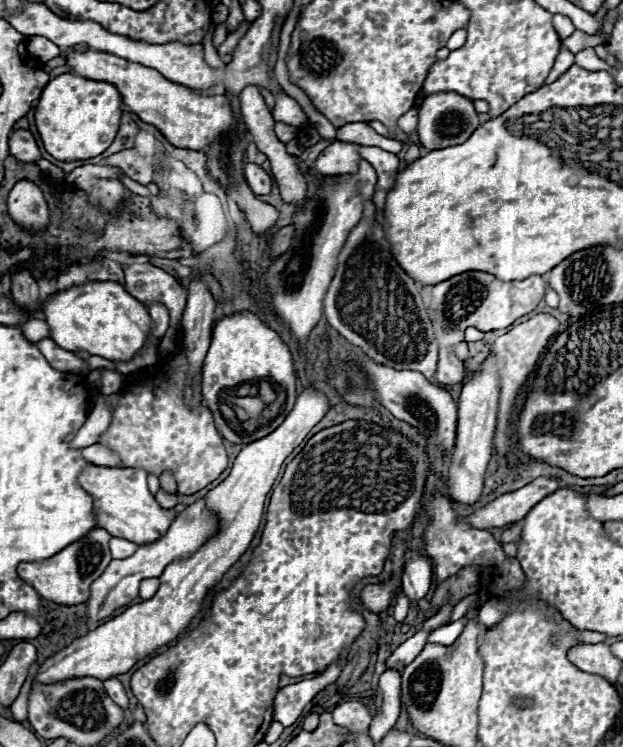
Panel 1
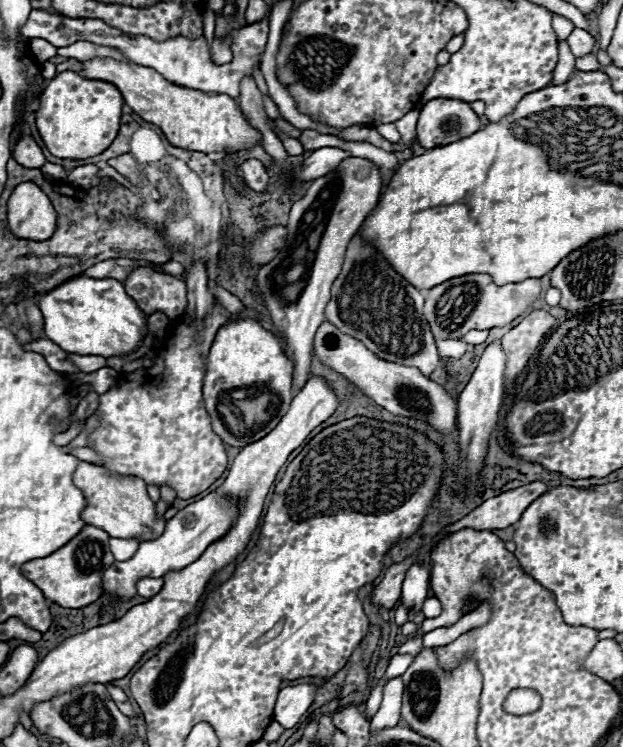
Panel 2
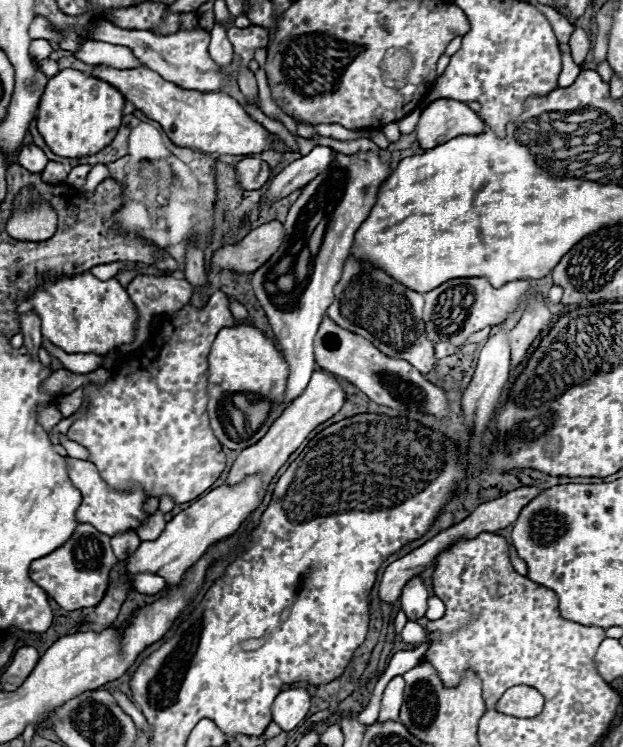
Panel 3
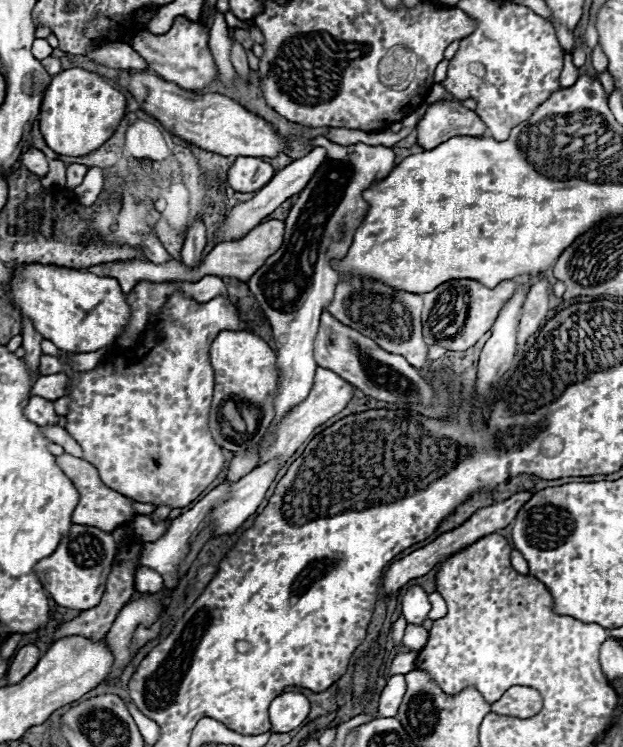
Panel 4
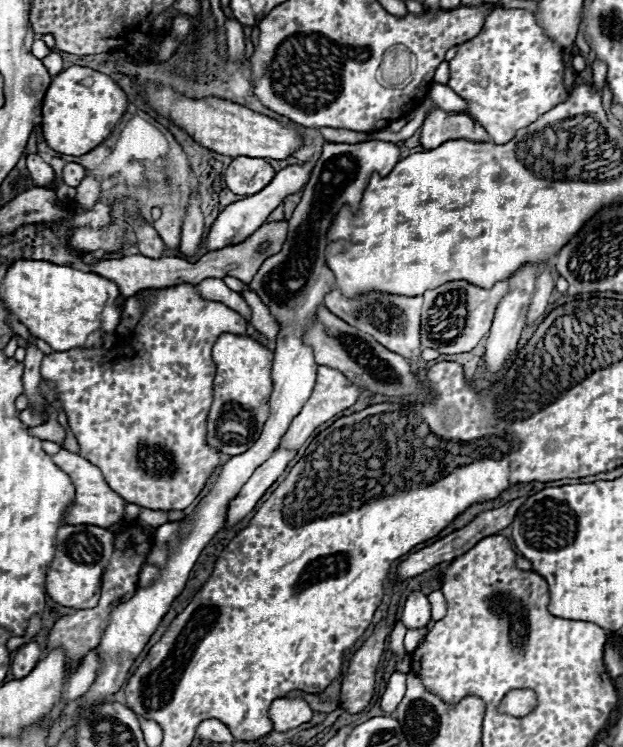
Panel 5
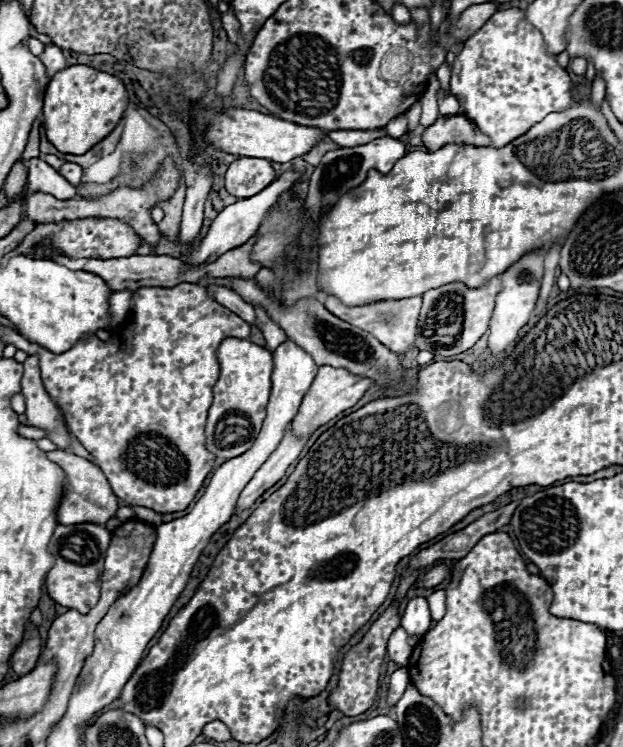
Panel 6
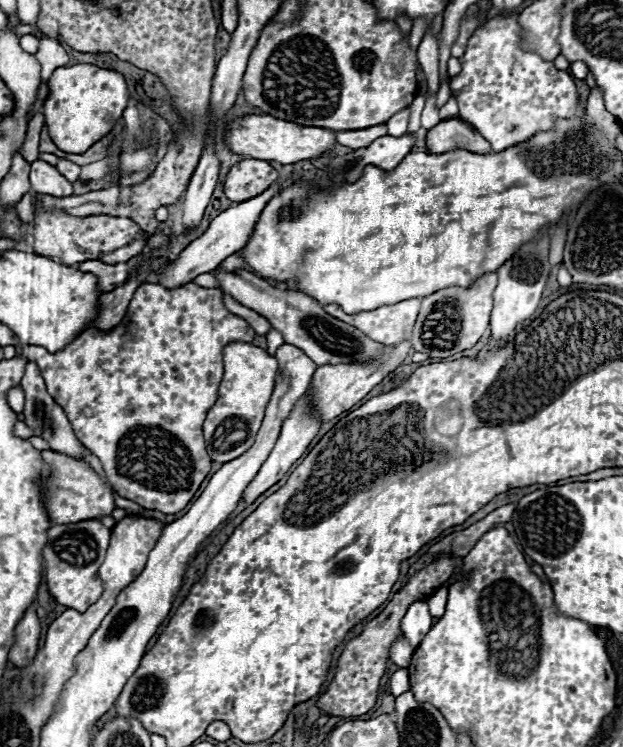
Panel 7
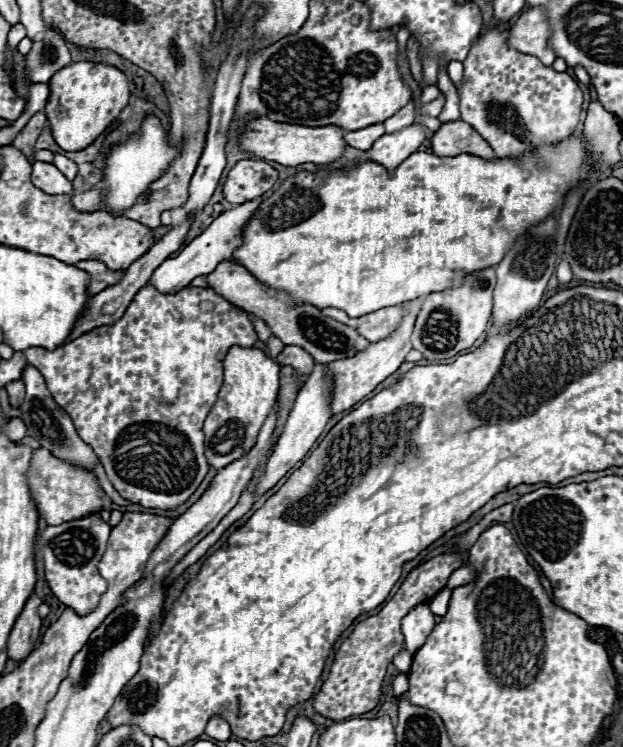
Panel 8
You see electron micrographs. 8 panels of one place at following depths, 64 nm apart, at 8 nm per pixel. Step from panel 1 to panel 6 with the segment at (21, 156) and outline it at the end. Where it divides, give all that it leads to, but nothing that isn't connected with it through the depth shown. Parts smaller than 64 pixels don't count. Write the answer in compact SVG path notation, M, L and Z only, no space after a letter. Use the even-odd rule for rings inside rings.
M30 158L28 192L50 192L60 200L70 200L76 196L76 188L40 158Z

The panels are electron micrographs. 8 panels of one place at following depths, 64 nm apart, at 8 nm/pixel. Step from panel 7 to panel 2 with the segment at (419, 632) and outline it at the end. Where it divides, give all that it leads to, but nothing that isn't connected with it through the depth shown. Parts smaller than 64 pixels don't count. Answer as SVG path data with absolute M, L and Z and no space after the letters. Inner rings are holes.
M416 562L408 568L404 584L402 584L402 604L408 606L412 612L420 612L422 602L428 598L428 586L430 586L430 572L424 564Z

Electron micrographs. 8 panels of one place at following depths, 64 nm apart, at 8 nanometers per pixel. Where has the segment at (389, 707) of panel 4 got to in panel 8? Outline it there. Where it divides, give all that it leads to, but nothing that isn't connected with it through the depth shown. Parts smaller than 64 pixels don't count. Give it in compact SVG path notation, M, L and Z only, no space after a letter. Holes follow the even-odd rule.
M399 673L392 681L393 692L395 696L399 696L406 692L409 687L409 679L407 673Z

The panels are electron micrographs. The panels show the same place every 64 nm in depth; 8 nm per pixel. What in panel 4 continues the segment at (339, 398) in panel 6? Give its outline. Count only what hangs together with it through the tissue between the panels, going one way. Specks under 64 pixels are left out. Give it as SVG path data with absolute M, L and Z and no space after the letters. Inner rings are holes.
M318 366L318 368L316 368L316 374L314 374L314 386L312 386L308 398L302 400L296 408L292 408L292 410L278 422L278 426L274 428L274 440L272 440L272 444L268 444L266 448L260 448L260 450L258 450L260 460L258 460L256 466L266 464L266 462L270 462L270 460L278 460L278 464L282 466L282 464L298 450L298 446L312 434L312 430L314 430L316 426L324 424L328 418L332 418L332 416L336 416L338 412L342 412L344 406L346 406L350 400L352 400L352 386L350 386L346 380L342 380L338 374L334 374L334 372L330 372L330 370Z

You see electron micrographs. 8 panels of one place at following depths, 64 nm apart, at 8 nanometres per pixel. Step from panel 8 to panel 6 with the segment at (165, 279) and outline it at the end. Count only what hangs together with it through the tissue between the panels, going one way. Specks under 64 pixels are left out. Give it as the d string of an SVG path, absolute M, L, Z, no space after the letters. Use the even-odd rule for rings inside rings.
M296 170L284 172L284 174L280 174L274 182L270 182L262 192L258 192L258 194L254 194L254 196L250 196L250 198L238 200L238 202L234 202L234 204L230 204L230 206L226 206L226 208L216 216L216 220L212 222L212 226L210 226L208 234L204 236L204 240L188 254L186 264L194 266L194 264L202 264L202 262L206 262L206 260L214 260L214 256L220 256L222 252L228 252L230 248L236 248L238 244L244 244L250 236L254 236L254 234L258 232L264 214L280 200L280 196L282 196L284 192L292 190L296 182L300 182L300 172L296 172Z

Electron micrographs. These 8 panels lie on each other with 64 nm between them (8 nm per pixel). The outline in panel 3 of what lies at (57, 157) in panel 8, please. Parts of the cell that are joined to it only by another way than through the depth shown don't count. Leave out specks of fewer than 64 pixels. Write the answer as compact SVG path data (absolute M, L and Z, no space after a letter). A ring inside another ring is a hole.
M90 164L74 166L74 168L70 170L70 174L68 174L68 184L70 184L70 186L74 186L74 188L82 188L90 170L92 170L92 166L90 166Z

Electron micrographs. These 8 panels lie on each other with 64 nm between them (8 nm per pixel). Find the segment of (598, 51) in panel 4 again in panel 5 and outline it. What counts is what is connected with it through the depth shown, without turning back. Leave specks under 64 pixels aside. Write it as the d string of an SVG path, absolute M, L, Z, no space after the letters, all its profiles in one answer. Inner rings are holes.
M596 58L594 64L592 64L592 70L594 70L594 86L596 88L602 88L604 86L604 80L606 80L606 64Z

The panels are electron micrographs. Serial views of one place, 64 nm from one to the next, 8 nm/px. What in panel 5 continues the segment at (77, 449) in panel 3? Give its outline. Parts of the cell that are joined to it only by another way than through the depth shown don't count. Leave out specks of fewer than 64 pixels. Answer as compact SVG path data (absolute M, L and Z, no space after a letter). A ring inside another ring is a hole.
M52 416L48 422L40 424L40 426L34 426L30 428L30 434L32 436L38 436L42 440L50 440L50 442L56 442L56 444L64 444L66 440L66 430L56 422L56 416Z

